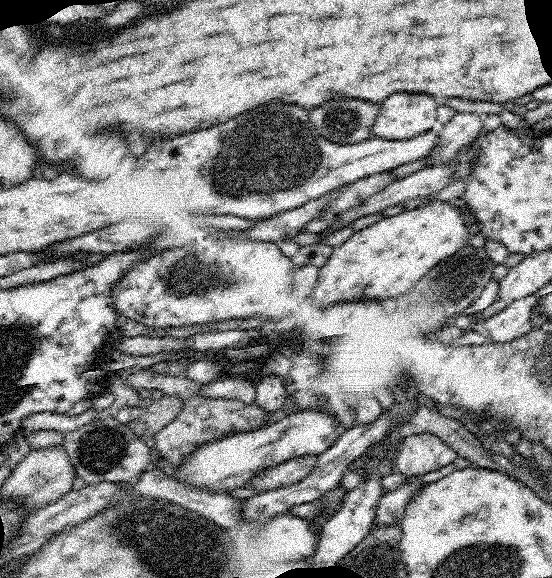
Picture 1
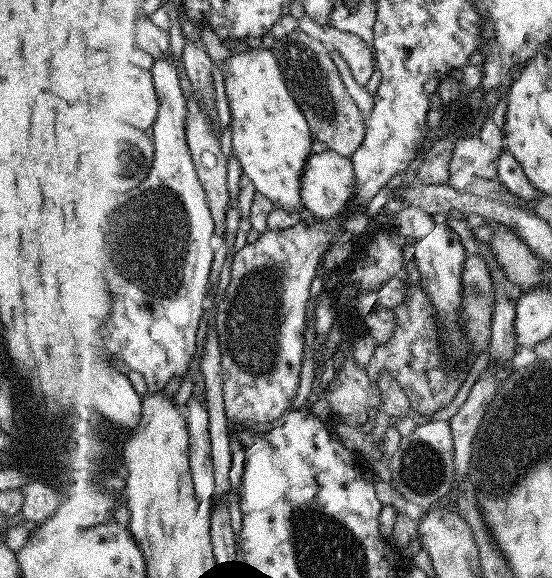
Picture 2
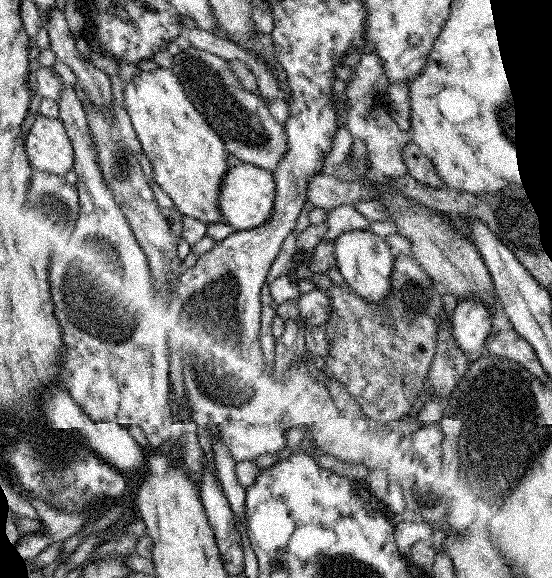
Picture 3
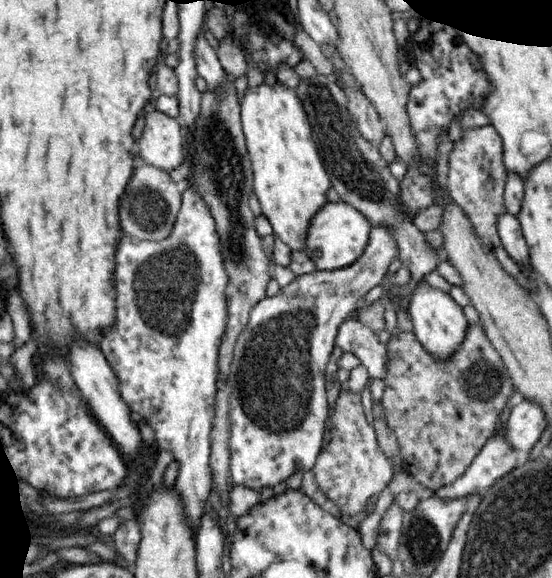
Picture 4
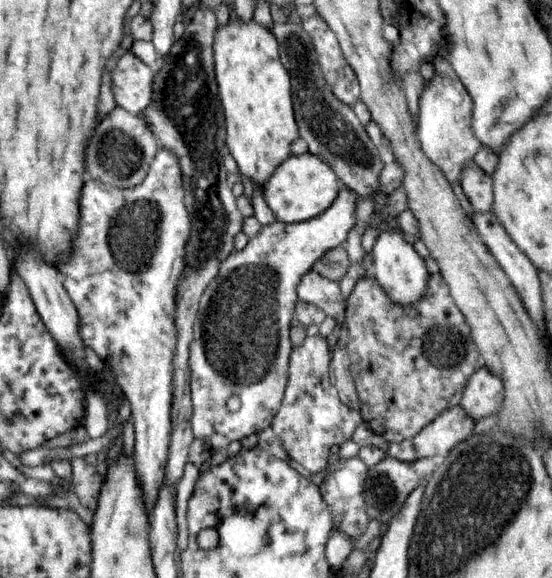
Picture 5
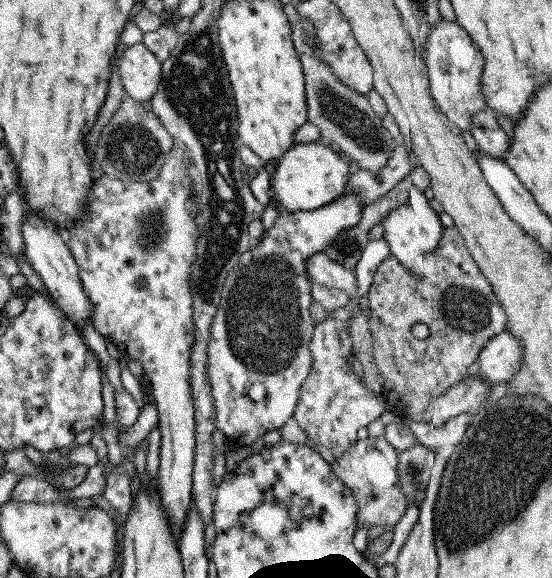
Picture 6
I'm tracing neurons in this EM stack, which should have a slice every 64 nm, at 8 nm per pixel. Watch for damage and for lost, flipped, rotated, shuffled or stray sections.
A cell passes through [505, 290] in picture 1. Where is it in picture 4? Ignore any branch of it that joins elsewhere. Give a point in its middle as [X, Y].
[316, 24]

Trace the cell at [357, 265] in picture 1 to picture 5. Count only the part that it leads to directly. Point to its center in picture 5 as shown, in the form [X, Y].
[261, 124]

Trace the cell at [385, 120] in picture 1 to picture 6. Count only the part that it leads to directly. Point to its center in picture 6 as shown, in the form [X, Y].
[141, 72]

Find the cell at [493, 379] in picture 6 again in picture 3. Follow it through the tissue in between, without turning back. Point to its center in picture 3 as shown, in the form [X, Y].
[471, 322]

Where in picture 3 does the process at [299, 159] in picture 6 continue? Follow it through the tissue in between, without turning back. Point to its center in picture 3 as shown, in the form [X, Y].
[248, 191]

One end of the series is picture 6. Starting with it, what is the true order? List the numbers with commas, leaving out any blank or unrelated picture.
6, 5, 4, 3, 2, 1

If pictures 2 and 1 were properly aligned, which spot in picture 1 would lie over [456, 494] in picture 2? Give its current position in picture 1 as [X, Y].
[83, 485]

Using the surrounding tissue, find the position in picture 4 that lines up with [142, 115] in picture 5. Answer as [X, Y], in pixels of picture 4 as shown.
[168, 169]

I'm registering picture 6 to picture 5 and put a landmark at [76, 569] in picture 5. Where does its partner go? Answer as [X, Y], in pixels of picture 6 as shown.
[107, 564]

